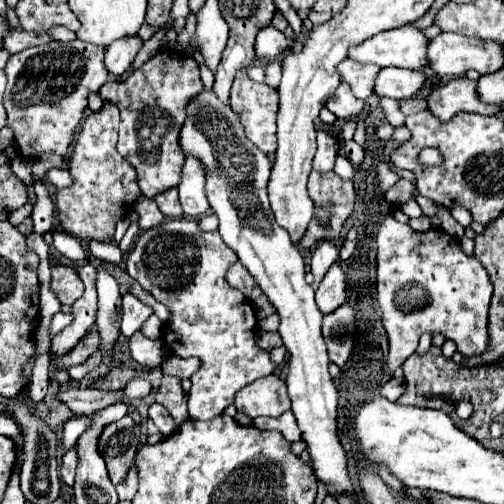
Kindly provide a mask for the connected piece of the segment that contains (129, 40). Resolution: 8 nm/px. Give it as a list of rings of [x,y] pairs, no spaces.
[[[125,37],[125,39],[113,41],[105,51],[105,59],[103,59],[105,69],[111,75],[121,77],[131,67],[141,45],[143,45],[143,41],[139,37]]]

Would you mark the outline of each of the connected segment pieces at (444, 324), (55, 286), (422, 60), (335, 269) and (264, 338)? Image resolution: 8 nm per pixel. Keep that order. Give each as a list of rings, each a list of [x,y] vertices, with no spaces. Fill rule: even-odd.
[[[391,215],[385,217],[385,221],[381,223],[381,229],[377,233],[377,281],[375,281],[375,291],[377,291],[377,301],[381,305],[381,311],[383,311],[383,325],[385,325],[385,331],[387,331],[387,337],[389,337],[389,359],[387,359],[387,365],[389,365],[389,371],[393,373],[395,369],[399,369],[403,365],[403,361],[415,353],[417,345],[419,345],[419,337],[429,331],[429,333],[443,333],[447,339],[453,339],[455,345],[457,345],[457,351],[463,355],[463,357],[473,357],[473,355],[479,355],[487,349],[487,311],[489,311],[489,301],[491,301],[491,293],[493,293],[493,285],[489,281],[489,275],[485,271],[485,267],[481,265],[479,259],[475,257],[469,257],[461,251],[459,247],[459,241],[455,237],[451,237],[449,233],[445,233],[443,229],[429,229],[427,233],[417,233],[413,231],[409,225],[405,223],[399,223],[395,221]]]
[[[57,265],[51,271],[53,271],[51,289],[57,293],[63,305],[73,305],[83,295],[83,281],[79,279],[77,271],[67,265]]]
[[[405,25],[399,29],[391,29],[387,33],[379,33],[371,37],[371,41],[363,41],[363,45],[357,45],[351,49],[349,57],[359,63],[375,63],[379,67],[403,67],[403,69],[425,69],[429,67],[427,61],[427,47],[431,39],[423,35],[421,29],[415,25]]]
[[[333,263],[331,269],[325,273],[325,277],[315,293],[319,309],[323,313],[335,311],[339,305],[343,305],[347,301],[347,289],[349,289],[349,285],[347,285],[347,279],[345,279],[341,265]]]
[[[261,331],[261,333],[259,333],[259,345],[261,345],[265,351],[271,351],[271,349],[275,349],[275,347],[281,347],[283,343],[281,343],[279,333],[265,333],[265,331]]]

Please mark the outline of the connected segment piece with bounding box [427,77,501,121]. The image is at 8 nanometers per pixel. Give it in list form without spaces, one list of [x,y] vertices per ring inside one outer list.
[[[467,77],[453,79],[439,89],[435,89],[429,99],[429,111],[435,113],[441,121],[449,121],[455,113],[479,113],[479,115],[497,115],[501,113],[501,105],[487,105],[479,99],[477,81]]]

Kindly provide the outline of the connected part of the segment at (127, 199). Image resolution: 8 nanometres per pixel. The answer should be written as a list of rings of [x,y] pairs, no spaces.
[[[105,103],[99,113],[91,113],[83,121],[73,157],[69,161],[73,185],[67,189],[59,189],[55,195],[59,221],[63,229],[77,239],[101,241],[105,237],[113,237],[117,221],[133,211],[133,205],[141,193],[137,187],[137,173],[133,165],[115,149],[117,125],[119,111],[111,103]]]

